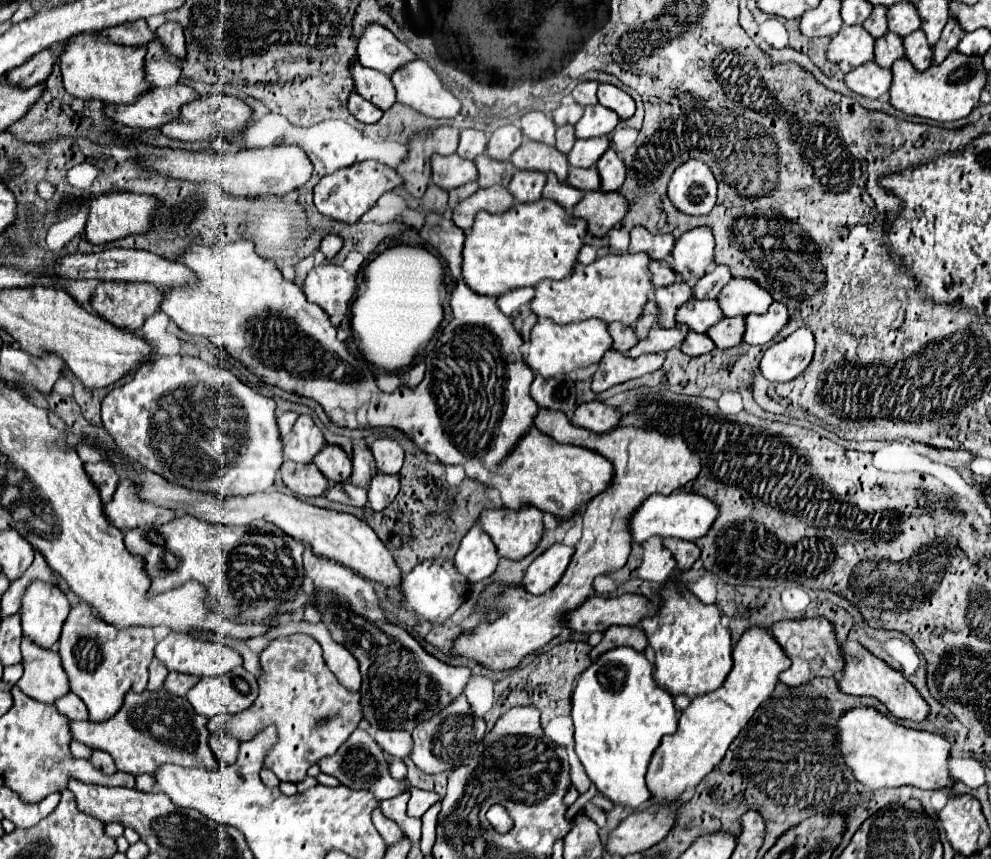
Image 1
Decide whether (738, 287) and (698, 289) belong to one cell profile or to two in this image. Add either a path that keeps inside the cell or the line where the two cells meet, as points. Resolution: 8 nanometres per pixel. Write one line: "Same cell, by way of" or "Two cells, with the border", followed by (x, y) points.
Two cells, with the border (718, 298), (719, 294), (721, 293), (721, 290), (723, 290), (723, 288), (734, 277)

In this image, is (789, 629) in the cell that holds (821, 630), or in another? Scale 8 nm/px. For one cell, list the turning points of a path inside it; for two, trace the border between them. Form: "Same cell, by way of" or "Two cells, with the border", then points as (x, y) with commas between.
Same cell, by way of (804, 632)

